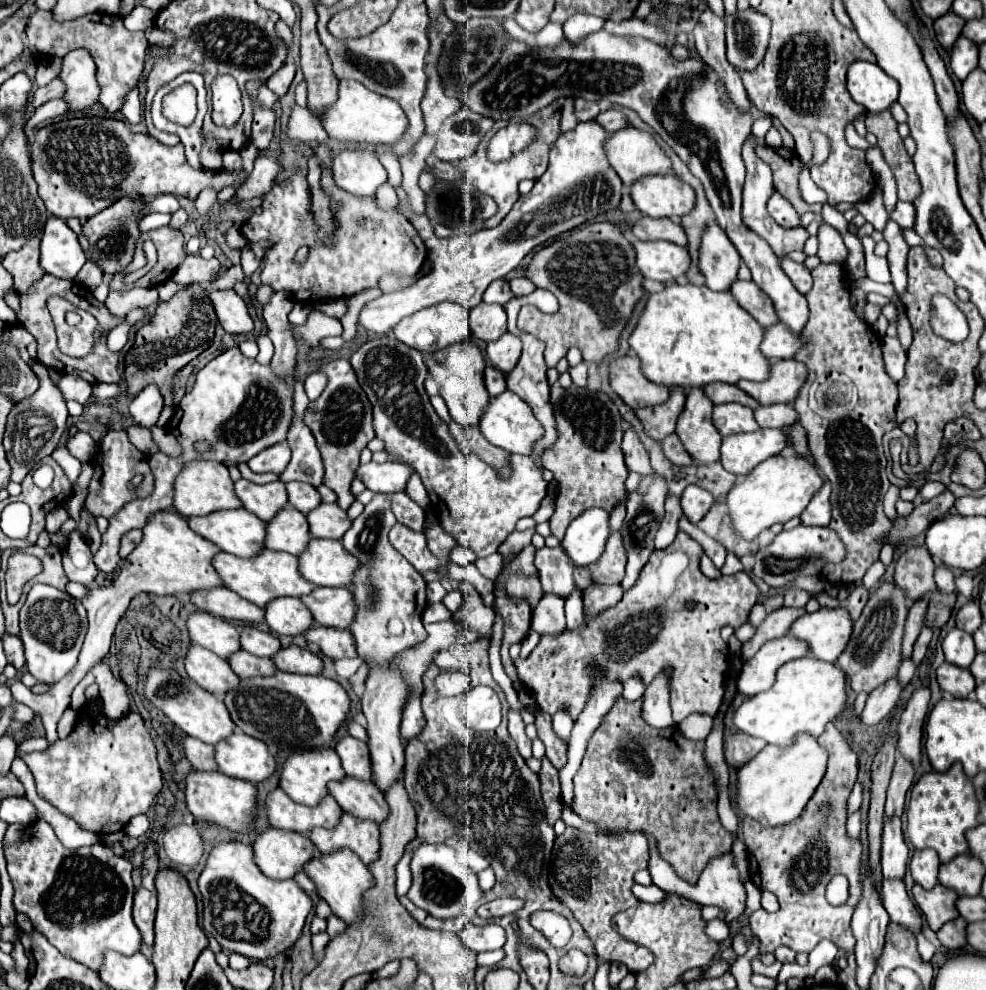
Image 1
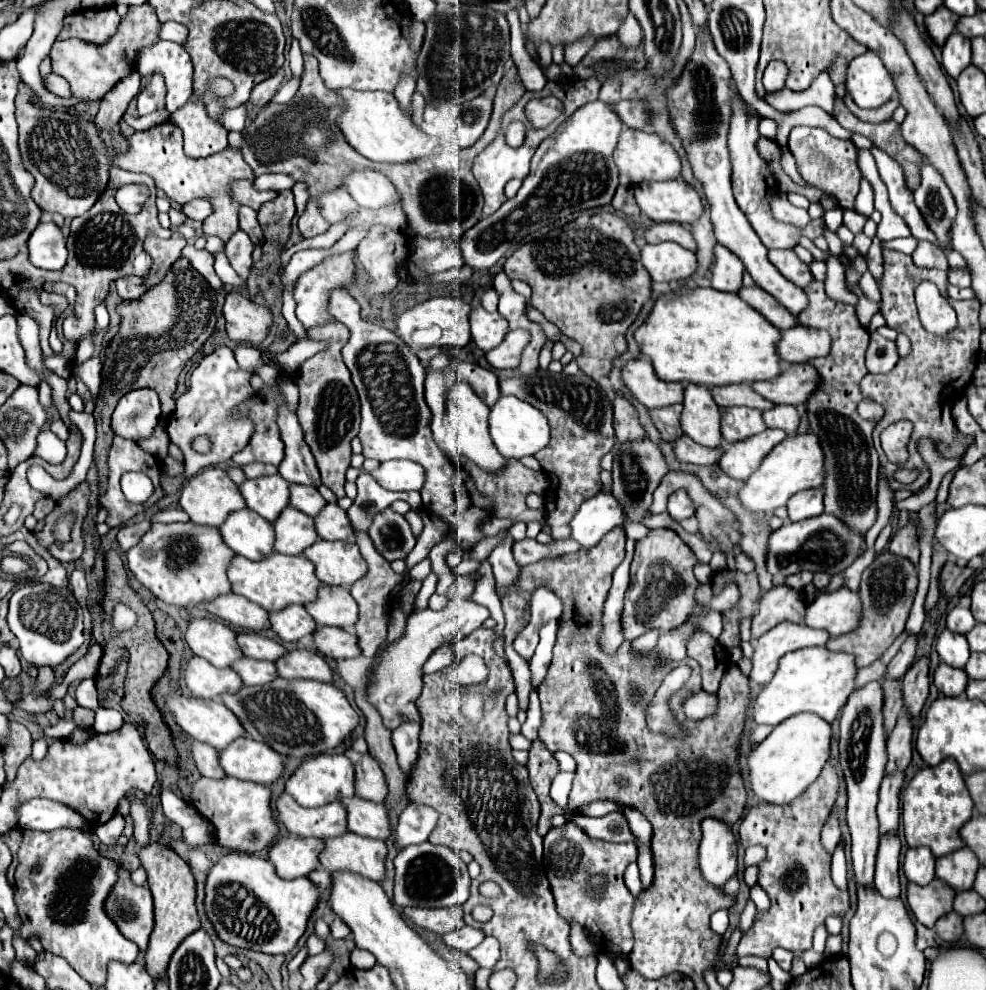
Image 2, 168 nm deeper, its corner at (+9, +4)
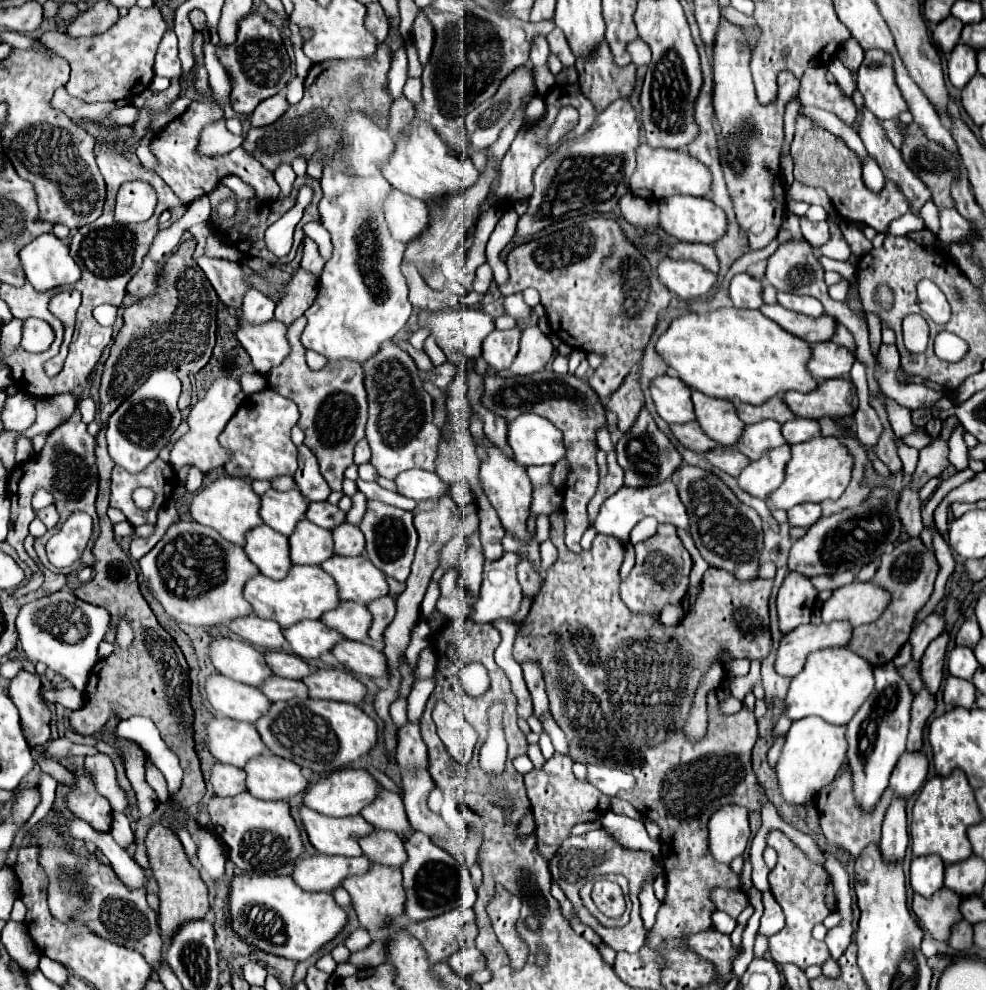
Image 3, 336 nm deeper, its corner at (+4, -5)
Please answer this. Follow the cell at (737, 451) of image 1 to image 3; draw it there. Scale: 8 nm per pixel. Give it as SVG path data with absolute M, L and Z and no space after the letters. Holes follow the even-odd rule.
M778 446L774 450L768 450L762 454L762 458L750 462L738 476L738 486L756 496L766 500L768 494L778 486L778 482L784 480L784 468L790 460L790 446Z

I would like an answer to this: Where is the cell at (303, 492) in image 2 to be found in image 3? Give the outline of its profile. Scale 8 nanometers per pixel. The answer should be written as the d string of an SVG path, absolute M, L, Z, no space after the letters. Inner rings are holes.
M310 502L306 510L306 518L320 528L332 530L334 526L346 520L346 514L338 506L332 506L330 502Z

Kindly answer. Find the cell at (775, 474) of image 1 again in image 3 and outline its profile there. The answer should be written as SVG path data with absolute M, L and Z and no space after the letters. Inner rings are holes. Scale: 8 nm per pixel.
M818 436L806 442L794 444L792 458L786 466L784 482L776 490L772 490L772 494L768 494L768 500L772 508L782 508L782 510L790 510L792 506L804 504L804 502L838 500L852 478L852 466L854 466L854 458L838 438Z

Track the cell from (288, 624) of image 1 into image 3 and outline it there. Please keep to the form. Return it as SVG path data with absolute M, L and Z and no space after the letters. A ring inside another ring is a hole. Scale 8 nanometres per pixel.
M302 620L286 628L284 638L296 656L310 660L328 652L336 642L342 640L342 634L324 626L320 620Z

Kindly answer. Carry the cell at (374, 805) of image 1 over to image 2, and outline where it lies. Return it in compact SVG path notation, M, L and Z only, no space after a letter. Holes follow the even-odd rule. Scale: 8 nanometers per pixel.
M359 797L345 799L343 803L347 805L347 825L351 833L381 841L387 841L391 837L393 829L385 805L377 805Z

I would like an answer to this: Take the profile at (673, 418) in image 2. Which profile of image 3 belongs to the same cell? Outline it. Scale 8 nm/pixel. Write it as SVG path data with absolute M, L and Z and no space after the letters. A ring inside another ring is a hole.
M696 420L686 422L686 424L670 424L672 434L676 436L676 440L692 450L692 452L708 452L712 450L716 444L702 432L702 428L696 424Z

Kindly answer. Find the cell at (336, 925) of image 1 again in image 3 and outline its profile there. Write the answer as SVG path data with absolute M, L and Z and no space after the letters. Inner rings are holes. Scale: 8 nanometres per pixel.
M358 928L358 930L354 930L354 932L344 940L344 946L346 946L350 952L356 952L356 950L366 948L370 942L372 942L370 934L368 934L364 928Z

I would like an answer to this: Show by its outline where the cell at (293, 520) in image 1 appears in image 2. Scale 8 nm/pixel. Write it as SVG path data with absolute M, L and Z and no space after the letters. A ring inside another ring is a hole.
M291 505L279 515L279 519L273 523L273 527L277 533L277 539L275 539L277 553L301 555L307 547L313 545L313 541L319 541L313 519L301 511L297 511Z

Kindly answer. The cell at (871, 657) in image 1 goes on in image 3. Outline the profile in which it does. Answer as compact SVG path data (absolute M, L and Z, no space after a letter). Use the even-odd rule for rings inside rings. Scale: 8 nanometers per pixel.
M904 540L890 554L882 554L880 568L872 580L876 582L876 586L880 586L890 594L890 604L874 624L854 628L846 648L854 650L874 668L894 660L898 650L908 642L916 614L922 610L922 606L928 602L932 594L936 574L938 574L938 562L926 550L922 540Z

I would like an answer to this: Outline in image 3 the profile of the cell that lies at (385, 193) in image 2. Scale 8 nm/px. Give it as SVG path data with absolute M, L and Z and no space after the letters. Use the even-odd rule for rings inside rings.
M392 190L382 204L384 218L392 236L404 244L414 240L428 226L428 208L422 200L402 194L402 190Z

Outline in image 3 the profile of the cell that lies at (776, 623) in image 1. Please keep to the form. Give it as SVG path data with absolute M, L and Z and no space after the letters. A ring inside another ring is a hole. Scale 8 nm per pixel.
M790 572L784 578L776 598L778 630L782 634L788 634L800 624L810 624L810 614L812 614L816 594L818 590L810 584L806 576Z

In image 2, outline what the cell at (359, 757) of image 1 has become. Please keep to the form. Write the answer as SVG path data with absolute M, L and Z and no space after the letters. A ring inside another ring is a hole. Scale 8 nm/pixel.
M353 749L345 751L345 755L353 761L353 767L355 767L357 797L373 803L385 803L389 789L385 783L385 773L377 765L377 761L371 755L359 755Z

